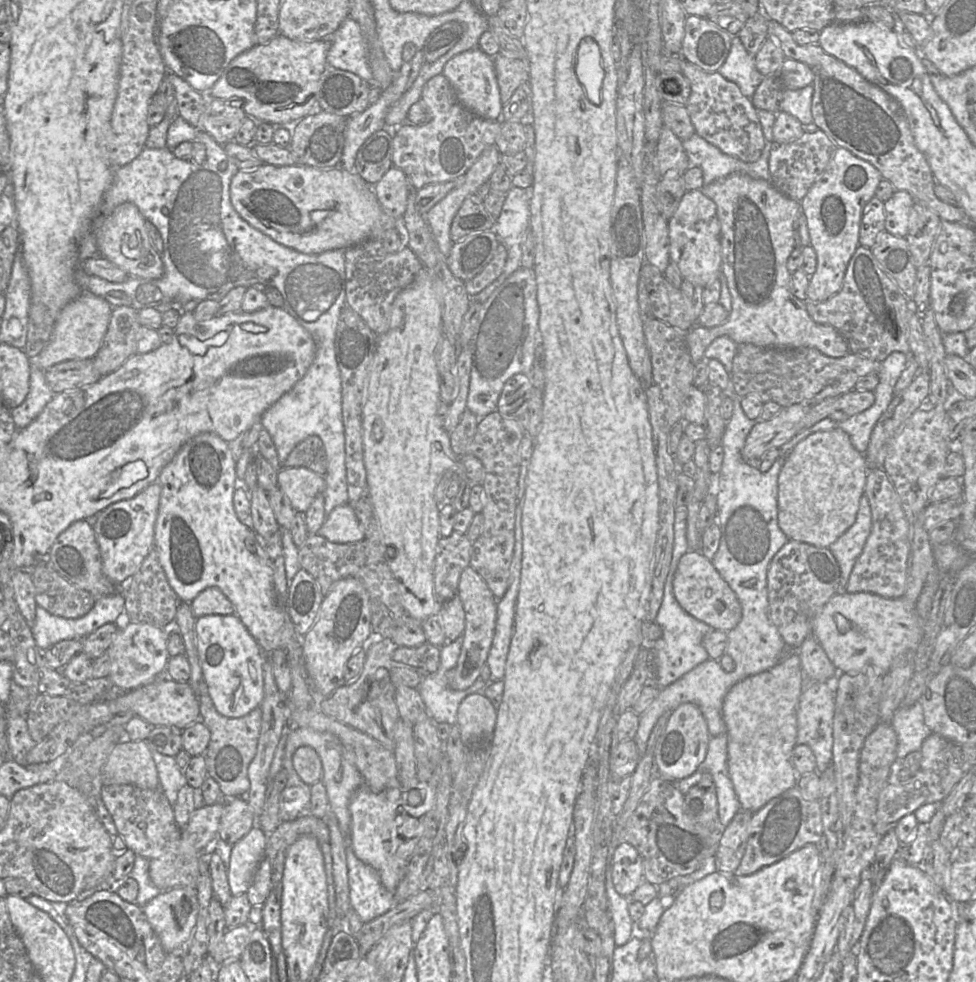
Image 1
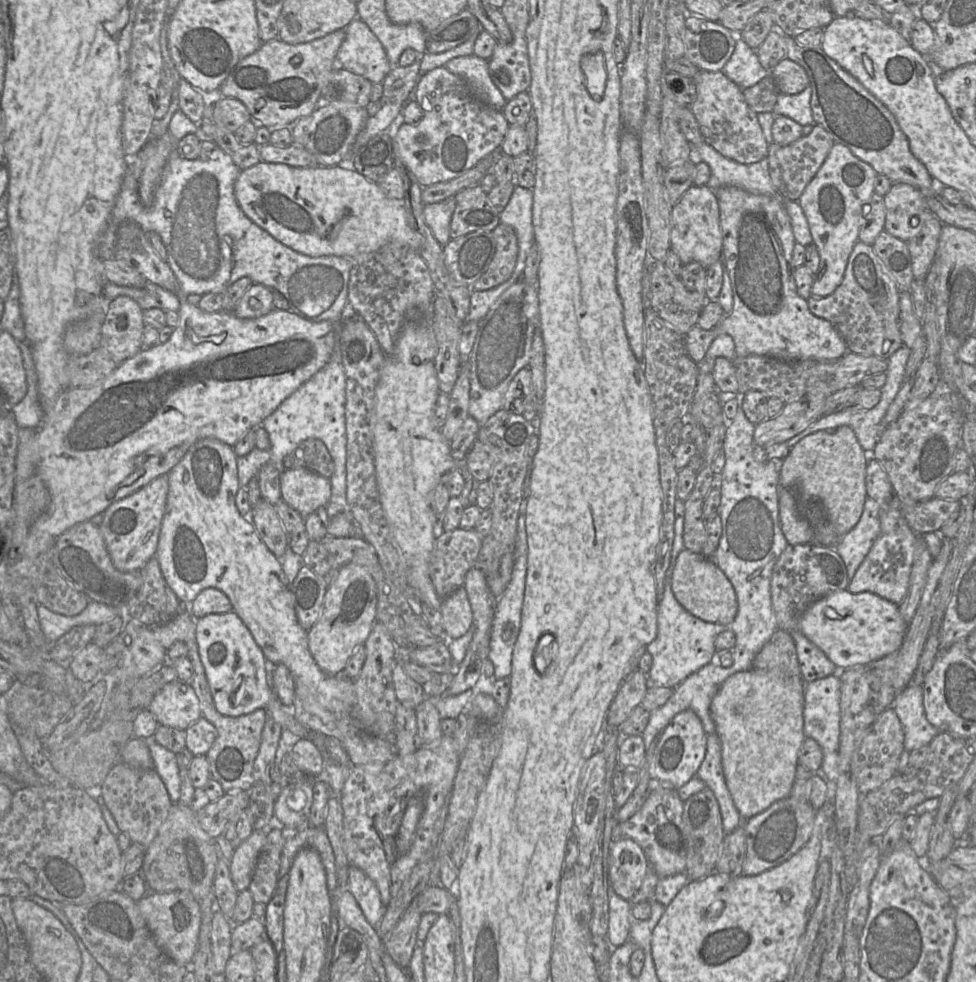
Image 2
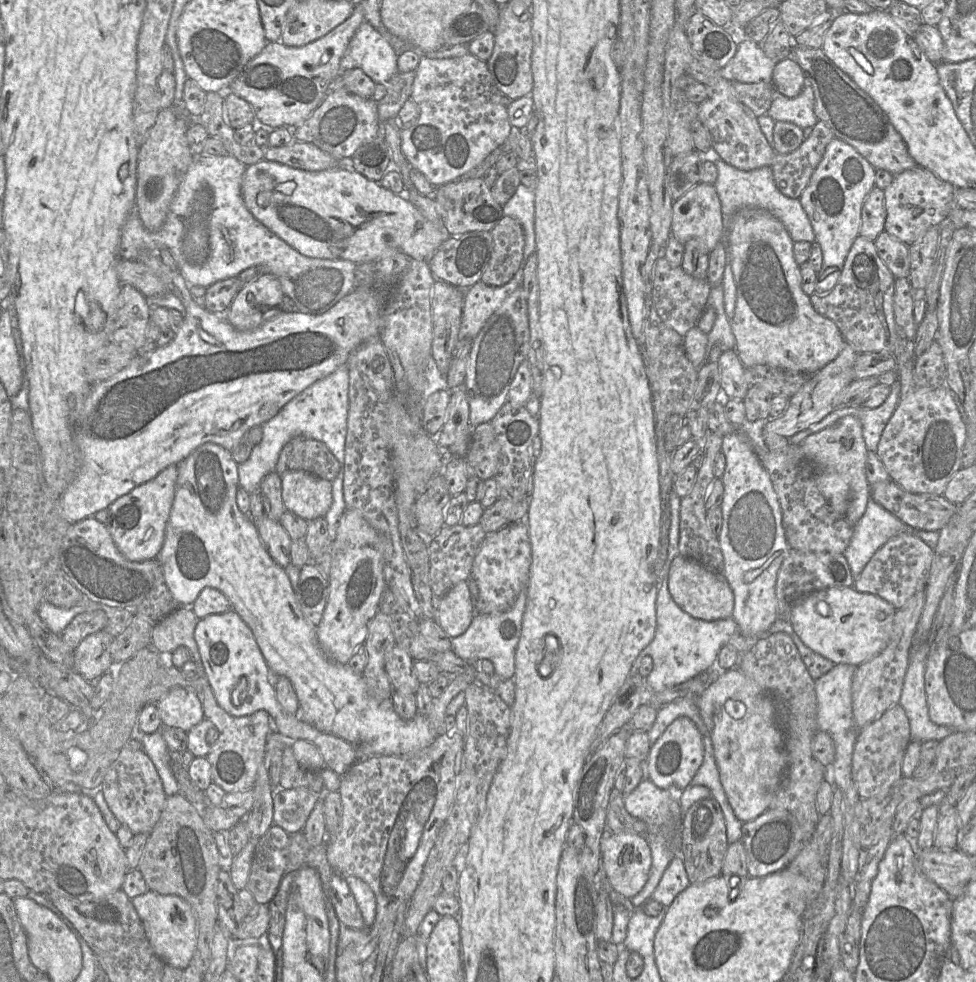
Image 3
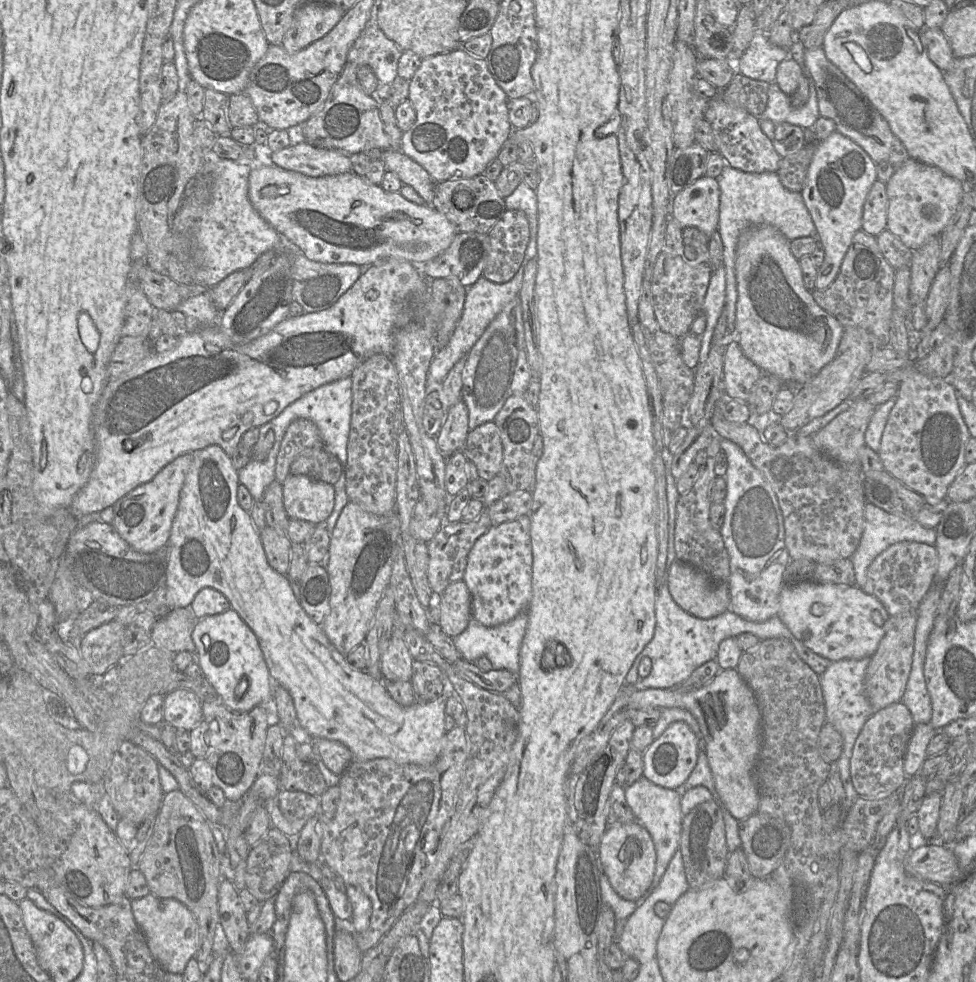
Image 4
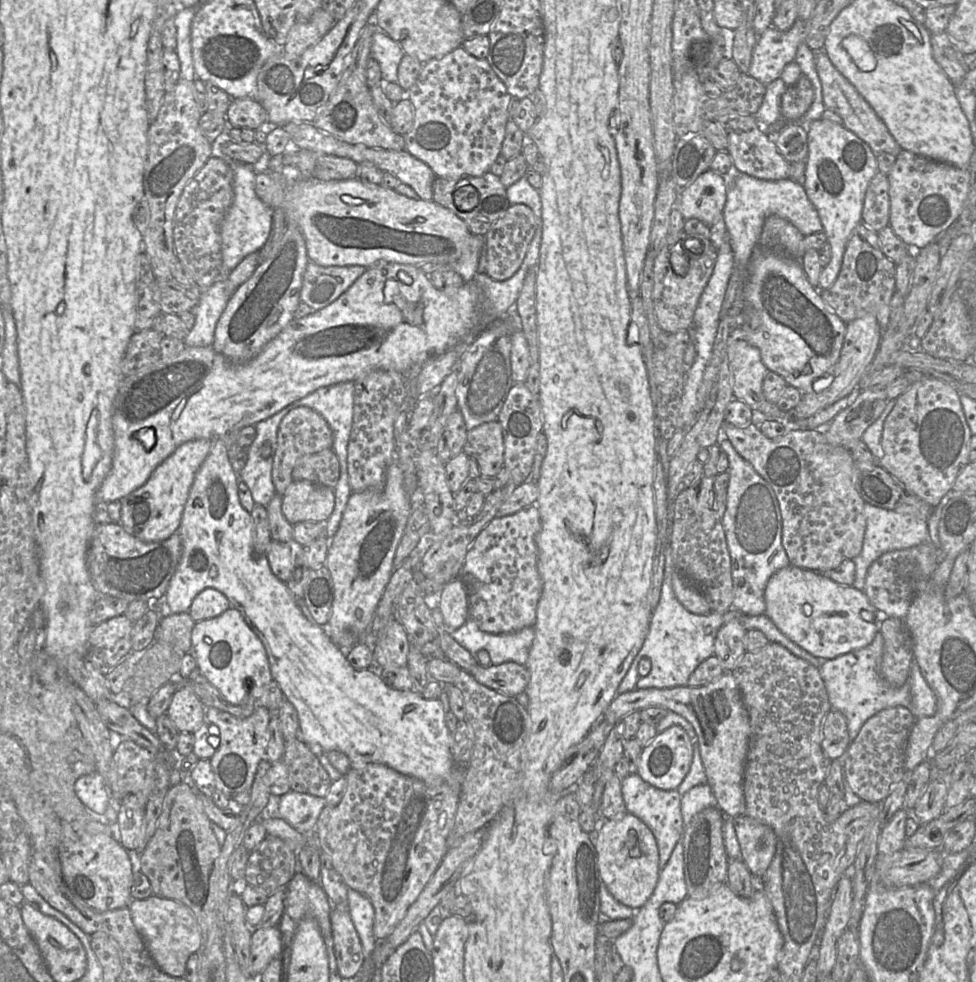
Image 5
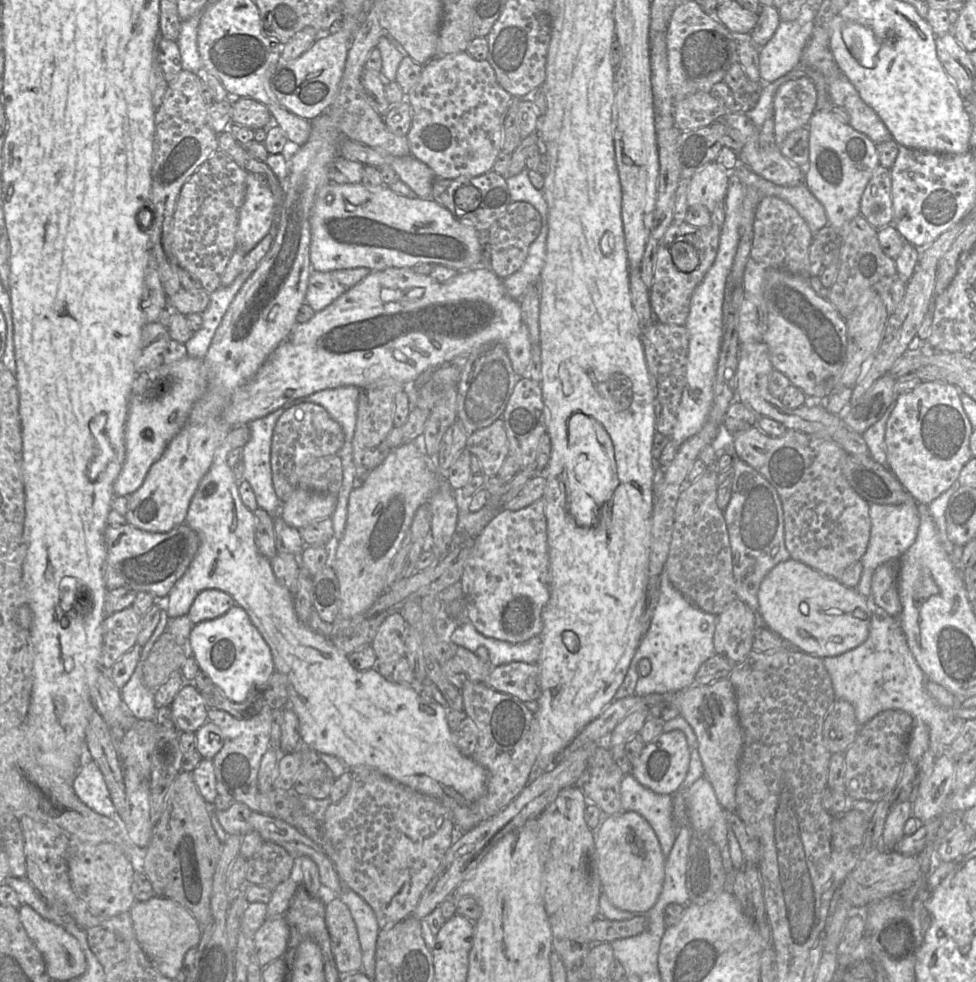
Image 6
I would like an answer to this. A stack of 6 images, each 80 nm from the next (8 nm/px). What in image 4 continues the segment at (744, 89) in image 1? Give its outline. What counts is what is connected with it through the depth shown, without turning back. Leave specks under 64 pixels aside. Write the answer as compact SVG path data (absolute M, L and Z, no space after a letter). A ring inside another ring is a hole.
M755 34L739 59L738 72L766 83L774 83L780 62L789 57L789 49L773 45L766 34Z

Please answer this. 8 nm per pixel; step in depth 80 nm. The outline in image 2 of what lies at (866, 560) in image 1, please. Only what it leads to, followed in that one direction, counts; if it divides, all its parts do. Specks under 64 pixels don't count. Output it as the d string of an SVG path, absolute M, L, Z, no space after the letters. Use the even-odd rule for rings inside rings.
M872 457L869 458L866 468L866 492L867 496L879 505L881 532L850 580L847 590L851 593L871 592L900 605L908 591L918 534L909 527L903 517L900 503L887 473L881 464Z

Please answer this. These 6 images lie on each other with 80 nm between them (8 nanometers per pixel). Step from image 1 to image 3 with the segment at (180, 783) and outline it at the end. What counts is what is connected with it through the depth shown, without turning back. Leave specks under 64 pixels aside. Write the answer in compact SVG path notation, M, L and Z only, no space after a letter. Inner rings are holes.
M139 731L139 741L160 776L165 794L167 796L177 794L179 785L172 770L169 748L160 731L153 733Z

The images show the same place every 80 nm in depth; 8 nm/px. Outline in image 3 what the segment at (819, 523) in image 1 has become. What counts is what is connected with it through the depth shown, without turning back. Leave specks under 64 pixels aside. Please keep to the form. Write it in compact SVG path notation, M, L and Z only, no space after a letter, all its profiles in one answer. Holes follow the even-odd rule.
M853 415L845 416L833 425L809 435L800 448L804 458L816 468L815 483L821 494L836 512L844 514L848 522L855 526L870 499L870 485L865 473L868 450L860 420Z

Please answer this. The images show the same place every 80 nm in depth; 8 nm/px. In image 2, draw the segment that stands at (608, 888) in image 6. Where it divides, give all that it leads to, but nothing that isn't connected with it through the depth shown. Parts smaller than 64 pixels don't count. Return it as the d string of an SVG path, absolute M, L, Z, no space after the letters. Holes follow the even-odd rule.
M630 838L611 841L609 881L620 897L630 900L641 887L647 872L647 858L636 842Z

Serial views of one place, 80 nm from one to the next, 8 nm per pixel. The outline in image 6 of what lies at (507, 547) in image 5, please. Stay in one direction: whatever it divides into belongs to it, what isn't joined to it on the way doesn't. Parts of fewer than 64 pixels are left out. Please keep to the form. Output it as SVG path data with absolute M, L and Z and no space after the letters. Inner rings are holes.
M537 500L517 511L500 509L475 538L474 547L460 579L466 619L483 636L510 643L522 643L539 636L543 629L542 610L550 598L549 548L544 501Z

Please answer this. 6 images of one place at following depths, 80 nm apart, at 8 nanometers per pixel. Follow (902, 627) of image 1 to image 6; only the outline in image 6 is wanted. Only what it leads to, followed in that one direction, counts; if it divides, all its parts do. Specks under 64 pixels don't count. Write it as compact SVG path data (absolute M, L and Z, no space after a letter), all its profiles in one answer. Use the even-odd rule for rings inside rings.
M792 558L775 565L764 577L758 591L758 617L788 644L819 658L834 657L852 650L869 636L872 602L857 589L843 585L808 565Z

